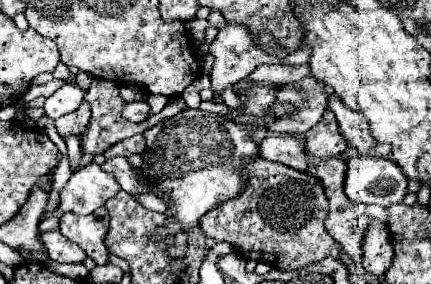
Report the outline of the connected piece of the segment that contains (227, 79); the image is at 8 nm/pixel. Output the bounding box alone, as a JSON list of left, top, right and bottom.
[210,22,283,104]

